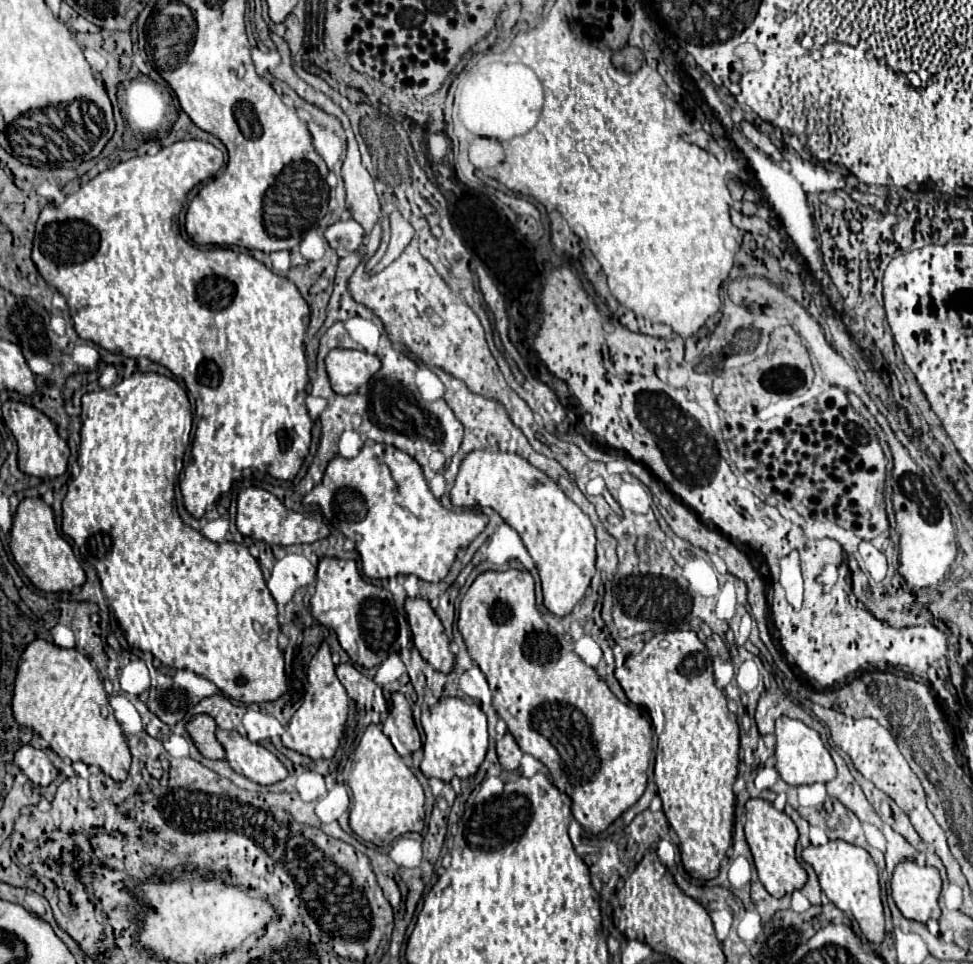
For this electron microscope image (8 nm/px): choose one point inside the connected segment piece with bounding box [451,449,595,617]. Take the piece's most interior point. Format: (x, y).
(559, 537)

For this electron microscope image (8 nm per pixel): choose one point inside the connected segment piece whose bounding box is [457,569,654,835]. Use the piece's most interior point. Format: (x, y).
(542, 690)

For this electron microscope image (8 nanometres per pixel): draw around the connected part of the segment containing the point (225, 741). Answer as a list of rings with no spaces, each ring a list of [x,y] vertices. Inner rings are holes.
[[[217,729],[217,739],[235,773],[245,775],[259,785],[273,785],[287,777],[287,769],[277,755],[259,743],[251,743],[247,737],[225,729]]]

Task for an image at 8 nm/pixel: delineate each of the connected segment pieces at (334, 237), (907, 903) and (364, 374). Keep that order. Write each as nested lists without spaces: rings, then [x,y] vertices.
[[[347,219],[347,221],[337,221],[333,225],[329,225],[325,229],[325,239],[327,243],[339,251],[339,249],[345,249],[347,253],[353,253],[357,251],[357,247],[361,245],[363,241],[363,229],[357,221],[353,219]]]
[[[903,861],[893,871],[891,895],[893,895],[899,911],[907,919],[913,919],[913,921],[919,921],[919,923],[927,923],[929,919],[939,919],[939,915],[941,915],[941,909],[937,905],[939,893],[941,893],[941,877],[939,877],[935,867],[929,867],[929,865],[921,867],[915,861]]]
[[[333,349],[325,359],[329,381],[335,393],[351,395],[367,383],[381,367],[377,355],[357,349]]]

